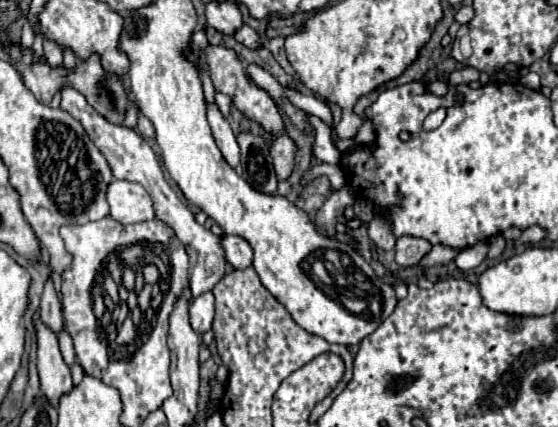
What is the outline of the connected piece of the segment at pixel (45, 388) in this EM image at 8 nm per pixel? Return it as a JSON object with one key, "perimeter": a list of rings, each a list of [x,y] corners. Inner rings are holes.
{"perimeter":[[[38,314],[34,316],[36,332],[38,332],[38,374],[40,374],[40,390],[58,408],[60,398],[72,390],[70,368],[64,364],[62,354],[58,350],[56,334],[46,328]]]}

